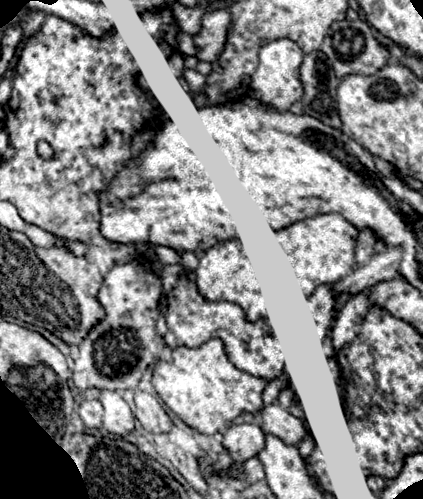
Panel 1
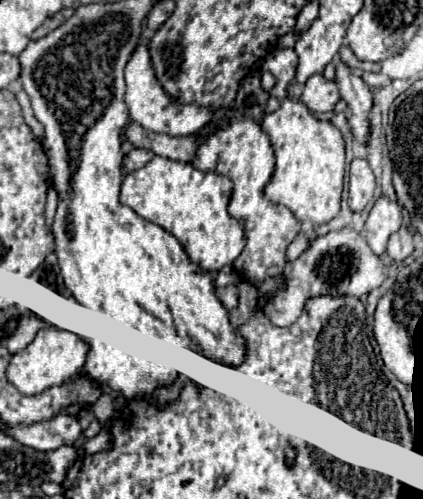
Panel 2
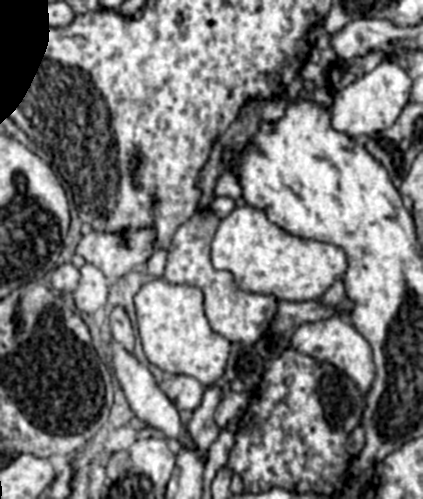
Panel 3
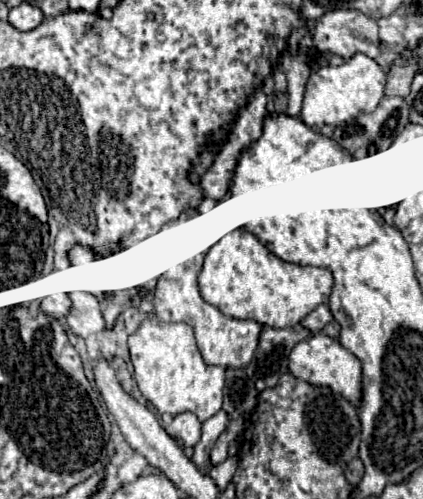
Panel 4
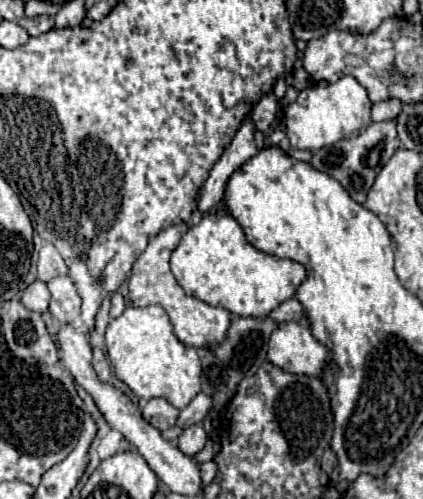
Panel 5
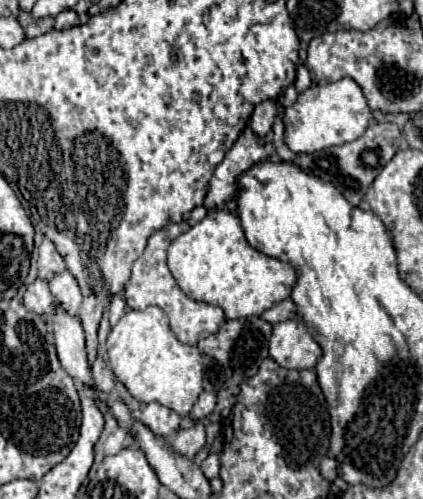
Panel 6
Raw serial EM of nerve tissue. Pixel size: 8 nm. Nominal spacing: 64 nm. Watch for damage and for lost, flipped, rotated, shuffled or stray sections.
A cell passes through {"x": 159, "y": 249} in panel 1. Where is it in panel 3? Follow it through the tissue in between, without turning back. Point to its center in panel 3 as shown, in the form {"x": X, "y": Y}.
{"x": 229, "y": 185}

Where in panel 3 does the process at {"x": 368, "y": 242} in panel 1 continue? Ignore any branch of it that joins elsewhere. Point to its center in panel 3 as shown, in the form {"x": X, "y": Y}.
{"x": 334, "y": 294}

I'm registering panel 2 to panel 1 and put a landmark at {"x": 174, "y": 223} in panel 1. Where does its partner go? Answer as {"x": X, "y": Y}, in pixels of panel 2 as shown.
{"x": 207, "y": 312}

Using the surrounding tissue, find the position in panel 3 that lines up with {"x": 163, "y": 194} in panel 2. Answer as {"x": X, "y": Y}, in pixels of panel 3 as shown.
{"x": 307, "y": 264}

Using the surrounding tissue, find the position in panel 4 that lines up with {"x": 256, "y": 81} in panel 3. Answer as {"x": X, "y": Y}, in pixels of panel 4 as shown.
{"x": 231, "y": 74}

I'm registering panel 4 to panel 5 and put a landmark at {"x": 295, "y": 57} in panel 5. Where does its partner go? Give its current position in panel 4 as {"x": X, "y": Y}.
{"x": 307, "y": 34}

